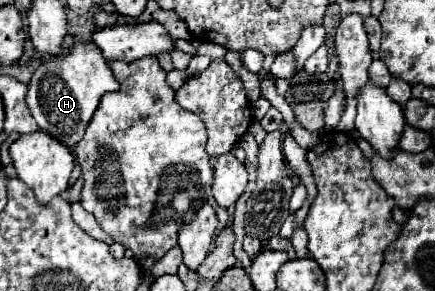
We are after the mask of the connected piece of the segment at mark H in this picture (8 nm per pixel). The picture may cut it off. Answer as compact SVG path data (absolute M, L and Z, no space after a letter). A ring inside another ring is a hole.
M76 41L68 55L64 55L60 61L52 59L42 63L32 73L28 81L26 105L30 107L30 113L42 131L54 135L54 139L60 139L72 149L74 143L82 139L84 129L100 103L100 97L108 91L118 91L118 87L120 83L114 79L106 59L102 57L102 51L92 41Z

